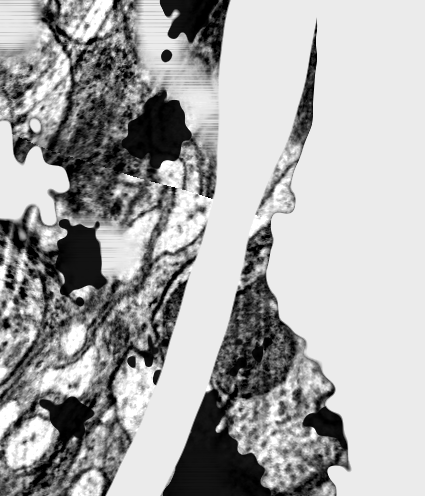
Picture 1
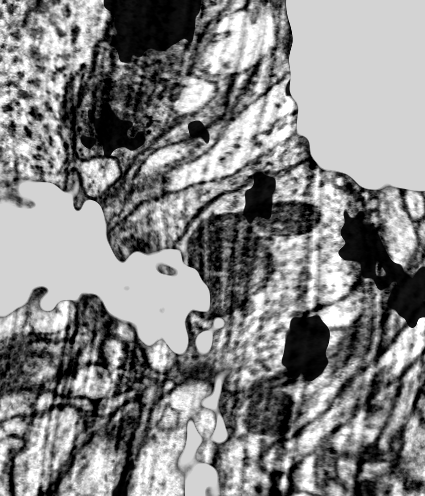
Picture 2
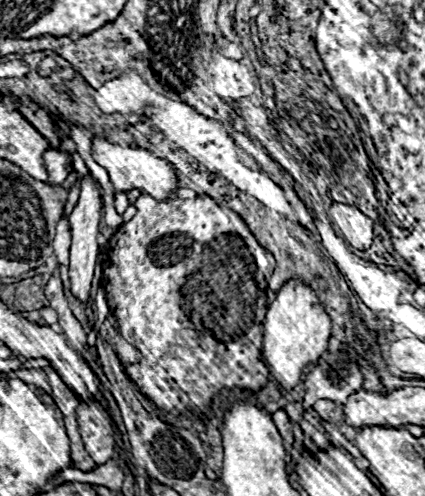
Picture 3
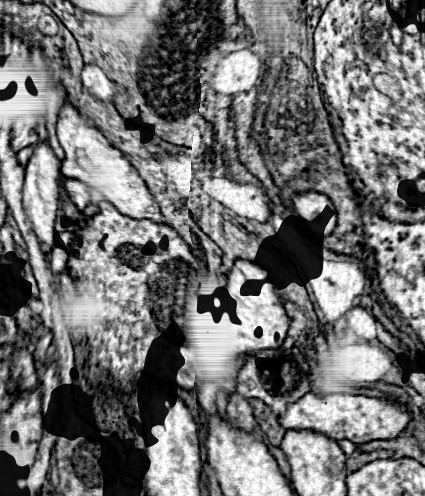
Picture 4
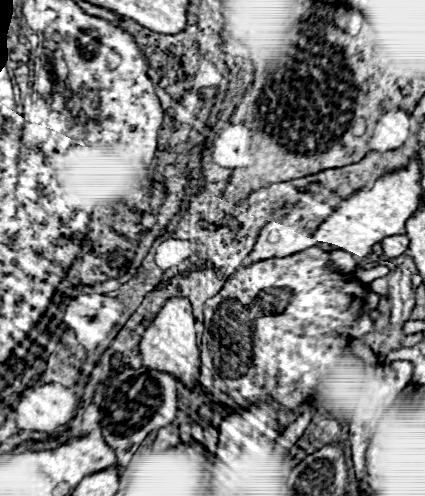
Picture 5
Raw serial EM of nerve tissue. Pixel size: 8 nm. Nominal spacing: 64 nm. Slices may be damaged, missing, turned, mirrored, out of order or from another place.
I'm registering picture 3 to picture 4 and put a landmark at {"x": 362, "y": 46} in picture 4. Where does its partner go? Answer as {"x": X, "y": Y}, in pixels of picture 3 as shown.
{"x": 384, "y": 39}

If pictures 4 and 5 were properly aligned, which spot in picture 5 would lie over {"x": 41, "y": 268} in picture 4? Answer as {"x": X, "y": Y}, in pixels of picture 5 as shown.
{"x": 404, "y": 298}

